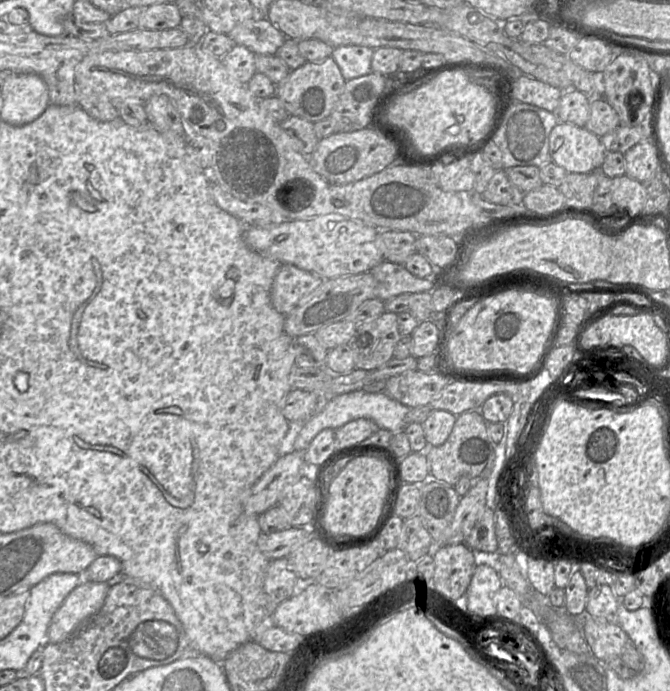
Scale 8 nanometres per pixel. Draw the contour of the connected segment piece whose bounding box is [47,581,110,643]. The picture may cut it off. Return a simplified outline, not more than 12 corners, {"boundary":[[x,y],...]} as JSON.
{"boundary":[[108,582],[74,588],[54,613],[48,643],[65,641],[102,608]]}

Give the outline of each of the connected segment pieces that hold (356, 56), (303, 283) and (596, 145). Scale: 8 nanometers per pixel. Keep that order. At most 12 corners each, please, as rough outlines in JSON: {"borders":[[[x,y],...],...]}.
{"borders":[[[344,45],[331,57],[346,81],[370,74],[373,48]],[[282,264],[271,303],[287,315],[323,281],[293,264]],[[559,121],[549,152],[567,173],[600,170],[607,151],[585,127]]]}

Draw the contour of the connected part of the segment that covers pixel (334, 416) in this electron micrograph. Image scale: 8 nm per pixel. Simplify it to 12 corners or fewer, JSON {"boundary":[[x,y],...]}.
{"boundary":[[363,389],[324,402],[301,429],[305,451],[323,429],[359,418],[403,431],[407,406],[385,392]]}

